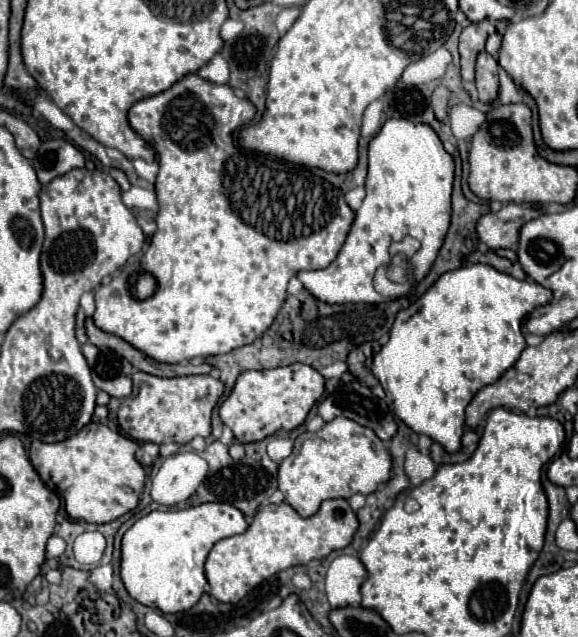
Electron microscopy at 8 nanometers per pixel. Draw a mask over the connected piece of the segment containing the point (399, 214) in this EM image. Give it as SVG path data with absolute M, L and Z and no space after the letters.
M387 120L379 134L369 142L369 174L367 174L367 196L361 204L361 208L355 214L355 222L349 230L349 236L339 252L339 256L323 270L309 270L299 272L297 278L303 282L303 286L321 302L329 304L379 304L387 298L377 294L373 288L373 276L379 266L389 264L389 246L391 242L399 242L405 236L413 236L421 242L421 248L409 258L413 266L413 274L417 282L425 278L429 272L433 260L437 258L437 252L443 244L443 238L449 228L449 216L451 216L451 188L453 188L453 174L455 162L451 154L443 148L439 136L435 130L427 124L413 124L411 120Z

